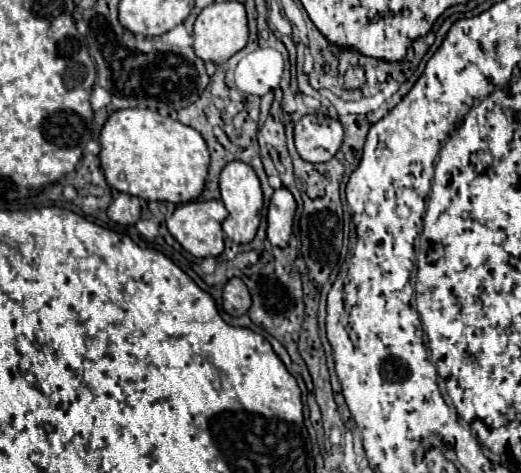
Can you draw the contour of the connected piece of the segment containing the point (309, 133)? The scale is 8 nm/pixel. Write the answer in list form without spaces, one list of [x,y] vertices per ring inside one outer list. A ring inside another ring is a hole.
[[[322,113],[304,115],[294,127],[296,151],[308,163],[330,161],[342,145],[342,125]]]

